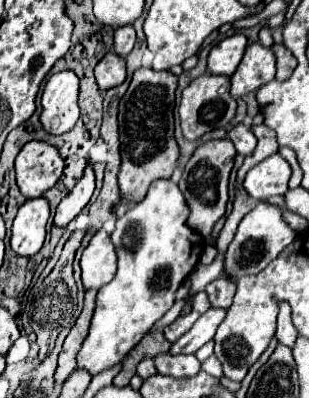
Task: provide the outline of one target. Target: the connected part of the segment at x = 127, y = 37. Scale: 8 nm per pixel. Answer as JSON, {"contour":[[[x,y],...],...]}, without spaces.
{"contour":[[[121,26],[115,30],[115,44],[113,44],[113,50],[115,54],[119,54],[121,58],[125,58],[133,46],[135,46],[135,28],[133,26]]]}

